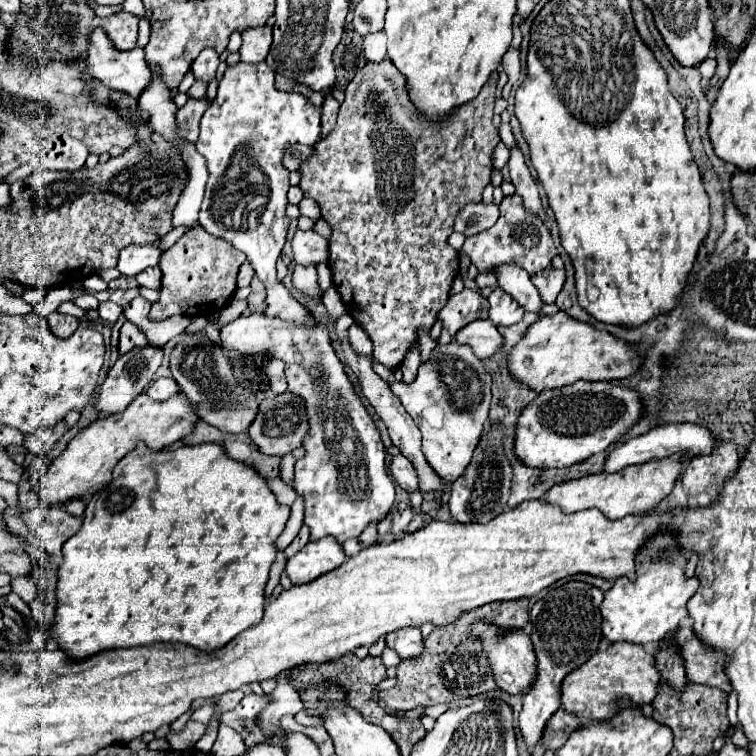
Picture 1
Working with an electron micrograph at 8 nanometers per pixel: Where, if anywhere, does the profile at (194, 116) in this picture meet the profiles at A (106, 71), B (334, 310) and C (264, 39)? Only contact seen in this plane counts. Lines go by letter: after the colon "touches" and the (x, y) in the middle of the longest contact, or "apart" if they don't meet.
A: apart
B: apart
C: apart

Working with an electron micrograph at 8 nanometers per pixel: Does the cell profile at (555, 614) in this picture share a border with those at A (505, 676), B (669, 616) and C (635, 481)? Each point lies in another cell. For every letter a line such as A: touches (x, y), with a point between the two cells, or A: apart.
A: touches (537, 665)
B: touches (601, 615)
C: apart

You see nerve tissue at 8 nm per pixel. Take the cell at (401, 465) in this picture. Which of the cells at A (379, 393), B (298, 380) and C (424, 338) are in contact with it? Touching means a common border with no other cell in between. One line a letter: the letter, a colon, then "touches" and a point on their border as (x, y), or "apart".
A: touches (414, 469)
B: touches (392, 478)
C: apart

